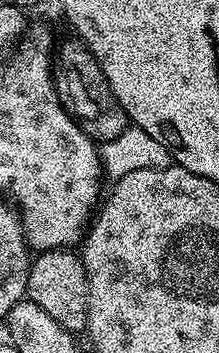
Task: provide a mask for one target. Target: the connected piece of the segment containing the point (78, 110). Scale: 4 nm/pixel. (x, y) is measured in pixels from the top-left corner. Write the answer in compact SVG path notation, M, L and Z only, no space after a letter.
M69 37L62 44L57 44L52 55L52 74L54 88L64 110L69 113L84 129L89 139L95 144L111 143L120 133L124 133L128 126L126 110L116 101L116 93L108 85L108 77L100 69L96 57L86 48L86 44L77 37Z

